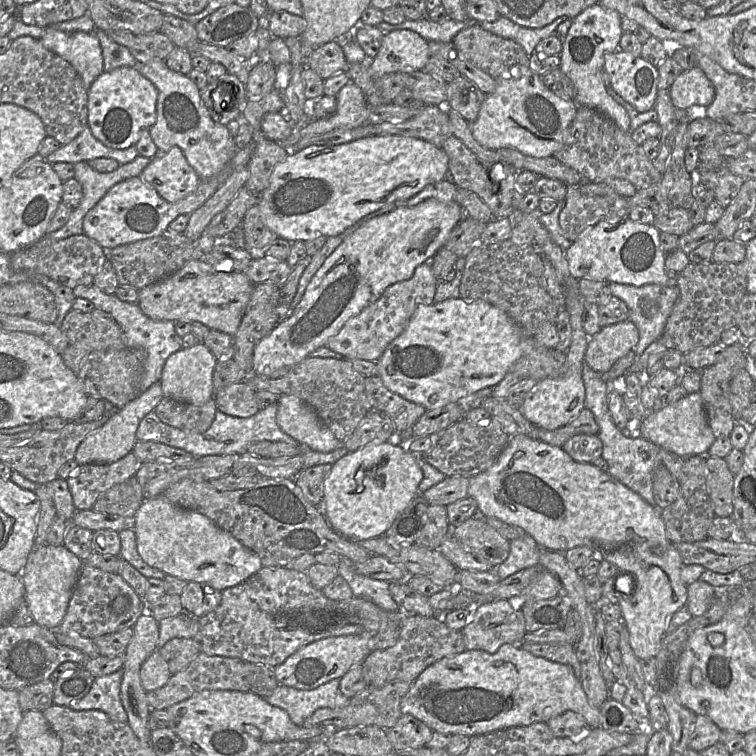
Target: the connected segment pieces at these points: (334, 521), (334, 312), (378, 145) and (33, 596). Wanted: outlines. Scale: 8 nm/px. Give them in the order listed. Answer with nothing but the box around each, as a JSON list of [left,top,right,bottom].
[[322,442,423,540],[250,198,463,374],[256,135,448,242],[16,544,83,631]]

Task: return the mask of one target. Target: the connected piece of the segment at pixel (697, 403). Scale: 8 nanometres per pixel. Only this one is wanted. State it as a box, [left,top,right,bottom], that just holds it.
[629,392,716,457]

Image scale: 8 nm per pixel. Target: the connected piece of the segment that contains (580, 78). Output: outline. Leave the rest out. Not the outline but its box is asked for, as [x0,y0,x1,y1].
[559,3,630,131]

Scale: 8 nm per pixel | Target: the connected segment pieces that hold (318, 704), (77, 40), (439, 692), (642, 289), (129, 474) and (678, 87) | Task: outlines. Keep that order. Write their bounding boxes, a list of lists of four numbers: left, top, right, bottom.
[[264,679,350,726],[39,27,104,89],[400,643,601,737],[608,282,679,357],[66,452,142,509],[669,67,715,110]]

